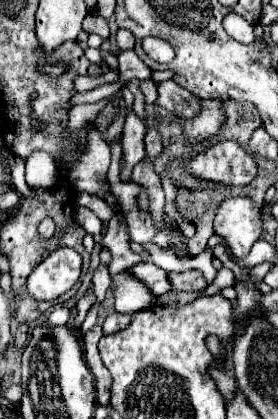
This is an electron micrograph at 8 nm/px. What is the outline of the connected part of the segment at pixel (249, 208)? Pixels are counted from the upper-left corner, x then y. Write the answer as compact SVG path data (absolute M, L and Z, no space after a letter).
M230 196L218 208L214 232L228 240L236 258L244 258L248 256L252 244L262 238L262 208L258 208L250 196Z

